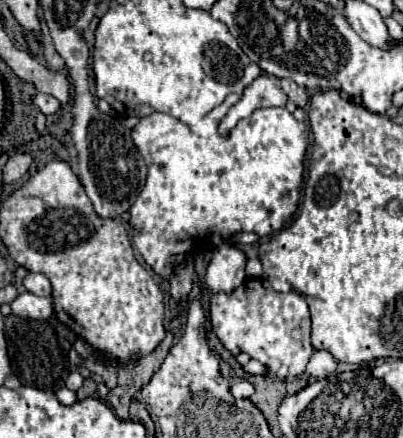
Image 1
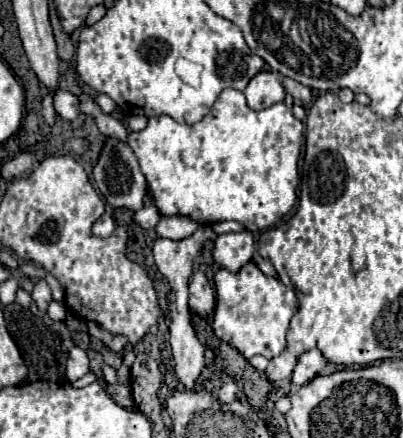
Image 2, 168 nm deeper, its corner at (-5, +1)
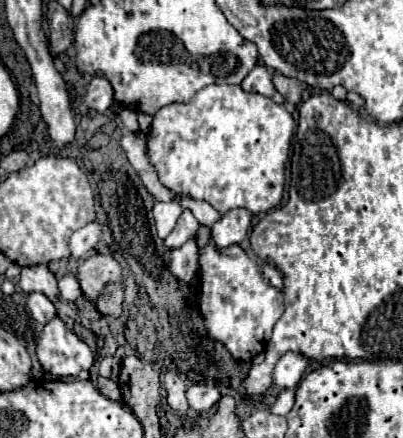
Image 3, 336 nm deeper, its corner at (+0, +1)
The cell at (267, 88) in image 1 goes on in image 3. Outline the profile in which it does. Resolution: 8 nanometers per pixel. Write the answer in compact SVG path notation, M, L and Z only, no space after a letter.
M255 65L249 75L243 79L241 89L243 91L253 91L253 93L261 93L265 97L273 97L275 87L271 83L271 71L265 65Z

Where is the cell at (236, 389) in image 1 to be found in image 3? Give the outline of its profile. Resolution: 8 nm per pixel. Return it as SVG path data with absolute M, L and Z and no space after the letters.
M197 383L197 385L191 385L185 393L187 397L187 403L193 411L209 411L211 405L215 405L221 397L219 389L215 385L205 385L205 383Z

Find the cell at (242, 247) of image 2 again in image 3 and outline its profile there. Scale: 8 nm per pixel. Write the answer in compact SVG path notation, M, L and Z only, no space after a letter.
M229 209L211 225L211 239L217 247L229 247L241 243L247 237L253 215L247 209Z

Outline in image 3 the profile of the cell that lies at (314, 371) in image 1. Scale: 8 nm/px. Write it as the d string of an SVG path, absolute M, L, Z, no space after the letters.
M293 351L285 353L273 369L273 385L277 385L279 389L297 387L297 383L305 373L305 367L307 367L307 361L301 353L293 353Z

